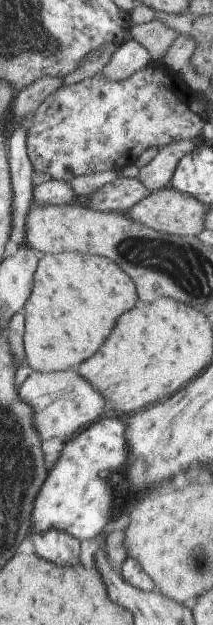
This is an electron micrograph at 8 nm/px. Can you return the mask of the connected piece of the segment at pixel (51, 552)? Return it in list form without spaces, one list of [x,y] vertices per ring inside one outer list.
[[[47,530],[40,534],[29,533],[29,539],[35,545],[35,551],[45,561],[51,561],[59,567],[73,565],[79,559],[79,540],[64,531]]]

